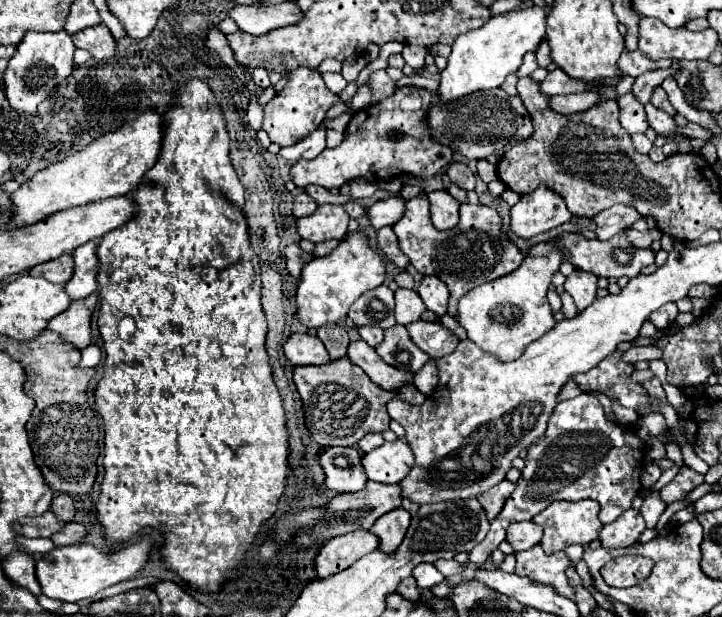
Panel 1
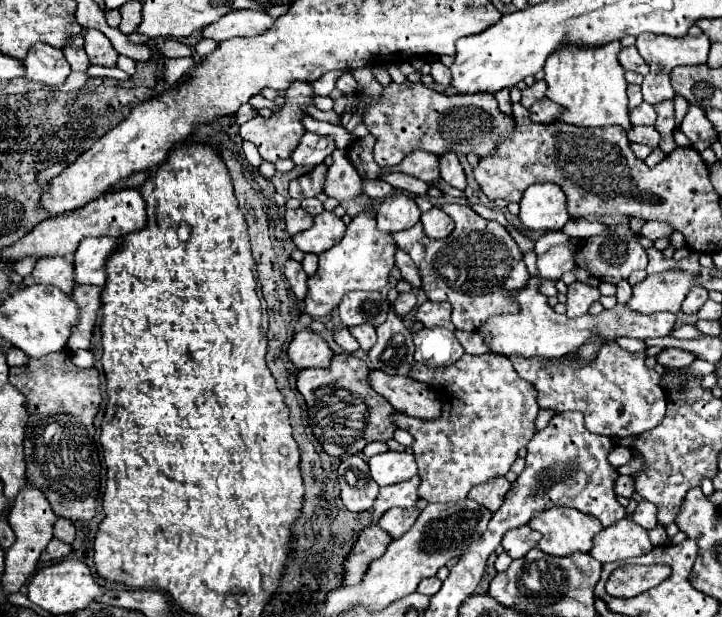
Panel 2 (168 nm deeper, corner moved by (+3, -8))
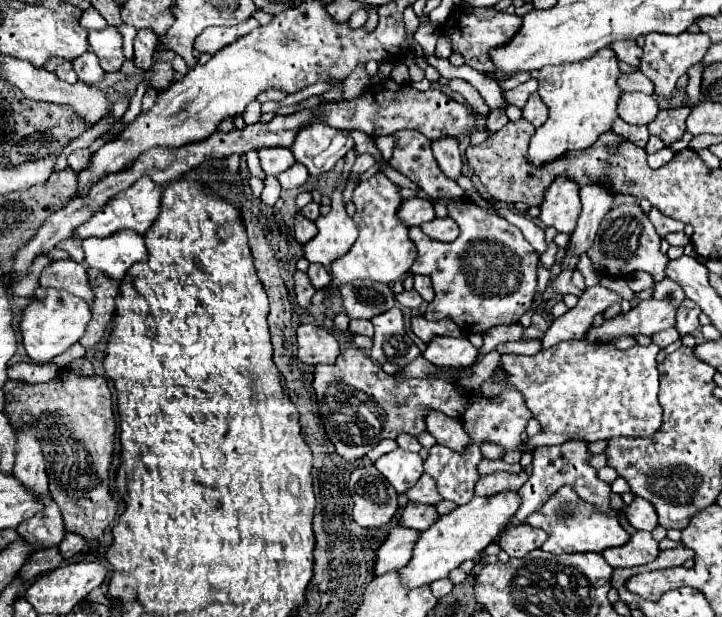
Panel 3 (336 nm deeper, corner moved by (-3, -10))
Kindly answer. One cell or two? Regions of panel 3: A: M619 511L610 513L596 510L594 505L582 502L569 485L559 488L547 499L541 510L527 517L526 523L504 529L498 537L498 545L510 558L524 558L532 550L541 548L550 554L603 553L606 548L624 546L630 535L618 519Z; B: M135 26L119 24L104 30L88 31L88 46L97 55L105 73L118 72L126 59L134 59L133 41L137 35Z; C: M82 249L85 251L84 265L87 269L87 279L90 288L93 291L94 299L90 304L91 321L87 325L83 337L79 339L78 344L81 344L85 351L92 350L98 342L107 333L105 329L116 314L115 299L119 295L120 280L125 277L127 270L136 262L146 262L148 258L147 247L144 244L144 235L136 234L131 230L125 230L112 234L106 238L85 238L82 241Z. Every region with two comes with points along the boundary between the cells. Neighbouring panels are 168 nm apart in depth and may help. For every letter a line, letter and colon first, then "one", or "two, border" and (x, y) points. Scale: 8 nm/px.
A: two, border (526, 523), (539, 527), (547, 535), (541, 547)
B: two, border (114, 26), (120, 34), (125, 59)
C: two, border (88, 268), (96, 268), (110, 277), (119, 280)

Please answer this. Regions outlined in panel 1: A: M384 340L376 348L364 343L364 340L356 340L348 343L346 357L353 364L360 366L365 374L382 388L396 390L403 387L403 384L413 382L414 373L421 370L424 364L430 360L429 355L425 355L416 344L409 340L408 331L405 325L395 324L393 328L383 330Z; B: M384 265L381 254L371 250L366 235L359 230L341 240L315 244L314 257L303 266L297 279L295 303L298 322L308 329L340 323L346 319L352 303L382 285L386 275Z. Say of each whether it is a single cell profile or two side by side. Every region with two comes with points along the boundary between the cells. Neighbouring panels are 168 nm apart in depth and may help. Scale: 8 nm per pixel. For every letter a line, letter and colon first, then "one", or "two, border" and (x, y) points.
A: two, border (375, 348), (375, 351), (387, 363), (400, 370), (413, 373)
B: two, border (341, 240), (331, 252), (323, 256), (314, 257)

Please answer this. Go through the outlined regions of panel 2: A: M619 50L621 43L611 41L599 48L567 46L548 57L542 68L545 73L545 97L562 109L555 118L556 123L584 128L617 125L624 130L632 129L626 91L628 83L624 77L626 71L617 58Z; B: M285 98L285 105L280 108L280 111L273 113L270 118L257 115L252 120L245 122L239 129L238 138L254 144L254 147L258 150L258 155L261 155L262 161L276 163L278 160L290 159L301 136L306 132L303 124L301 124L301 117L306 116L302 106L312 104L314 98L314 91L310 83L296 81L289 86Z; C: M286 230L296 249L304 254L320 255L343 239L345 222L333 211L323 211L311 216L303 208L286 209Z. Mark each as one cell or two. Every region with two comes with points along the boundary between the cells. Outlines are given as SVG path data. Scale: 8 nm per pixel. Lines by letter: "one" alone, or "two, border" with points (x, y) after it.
A: one
B: one
C: two, border (314, 217), (313, 222), (307, 229), (291, 236)

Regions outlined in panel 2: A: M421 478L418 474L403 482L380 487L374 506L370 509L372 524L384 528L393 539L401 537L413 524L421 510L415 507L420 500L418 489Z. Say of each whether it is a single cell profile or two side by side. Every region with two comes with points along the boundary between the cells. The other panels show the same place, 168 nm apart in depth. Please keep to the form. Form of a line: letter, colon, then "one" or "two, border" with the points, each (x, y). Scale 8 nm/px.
A: two, border (414, 507), (392, 507), (378, 519), (378, 523)

